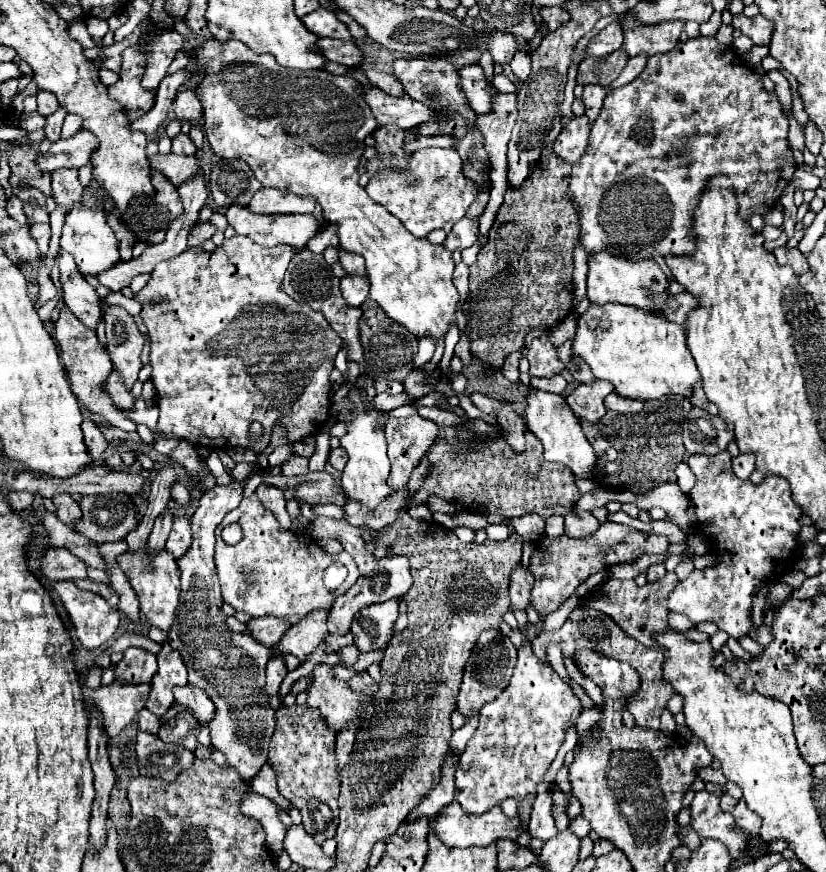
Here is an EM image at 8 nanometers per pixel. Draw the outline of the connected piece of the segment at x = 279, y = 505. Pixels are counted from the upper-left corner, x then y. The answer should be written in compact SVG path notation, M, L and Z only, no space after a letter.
M263 482L263 484L257 488L257 496L259 496L259 500L265 504L265 508L269 508L269 510L277 516L279 524L281 524L285 530L289 530L291 518L289 518L289 514L287 514L287 510L285 510L285 494L283 494L283 490L277 488L277 486L273 486L273 484L265 484L265 482Z

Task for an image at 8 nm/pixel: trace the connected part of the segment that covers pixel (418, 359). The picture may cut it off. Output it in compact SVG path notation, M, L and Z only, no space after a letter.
M419 338L419 352L413 358L413 366L423 368L431 360L433 352L435 352L435 342L431 338Z

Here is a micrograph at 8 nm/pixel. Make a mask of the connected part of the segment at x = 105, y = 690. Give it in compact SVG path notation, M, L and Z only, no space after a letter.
M113 682L109 686L99 686L91 690L83 686L83 696L87 708L97 708L103 714L103 726L107 736L117 736L139 710L143 710L147 696L151 692L151 684L119 684Z

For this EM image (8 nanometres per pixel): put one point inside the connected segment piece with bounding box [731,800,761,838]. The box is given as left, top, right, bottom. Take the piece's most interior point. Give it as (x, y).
(745, 819)

